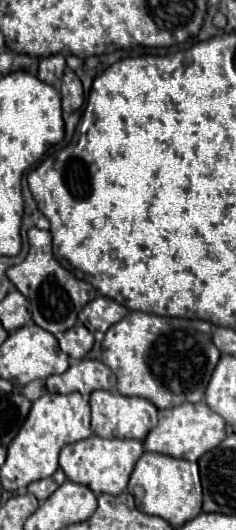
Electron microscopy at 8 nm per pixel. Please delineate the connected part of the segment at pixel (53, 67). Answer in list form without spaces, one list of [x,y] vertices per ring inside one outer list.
[[[55,54],[55,56],[49,56],[49,58],[41,60],[37,76],[41,78],[41,82],[55,86],[61,80],[63,70],[65,70],[65,58],[61,54]]]

